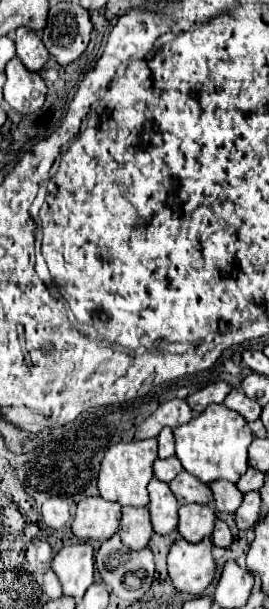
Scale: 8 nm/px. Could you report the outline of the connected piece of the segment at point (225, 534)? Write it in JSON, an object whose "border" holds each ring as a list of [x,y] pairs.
{"border":[[[221,519],[215,521],[215,529],[213,529],[213,535],[211,535],[211,541],[213,541],[215,547],[229,547],[231,545],[233,535],[231,535],[231,531],[229,531],[225,521],[221,521]]]}

